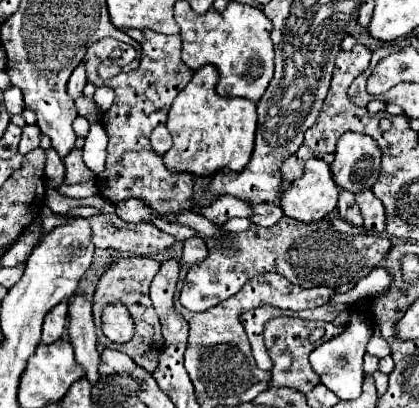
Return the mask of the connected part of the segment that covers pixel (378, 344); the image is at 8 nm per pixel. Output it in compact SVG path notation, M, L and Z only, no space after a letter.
M373 323L372 336L369 345L367 345L367 353L369 353L369 355L375 355L375 357L379 357L379 359L381 359L381 357L387 357L387 355L391 353L391 351L389 351L389 345L383 341L377 325L373 325Z

